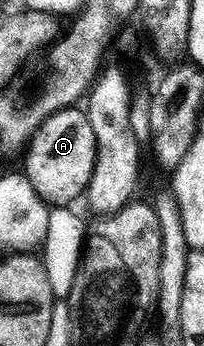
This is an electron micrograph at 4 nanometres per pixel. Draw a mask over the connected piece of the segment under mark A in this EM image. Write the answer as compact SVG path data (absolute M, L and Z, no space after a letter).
M81 108L60 110L45 121L24 151L23 173L50 207L69 206L89 189L96 151L95 132L91 132L88 113Z

